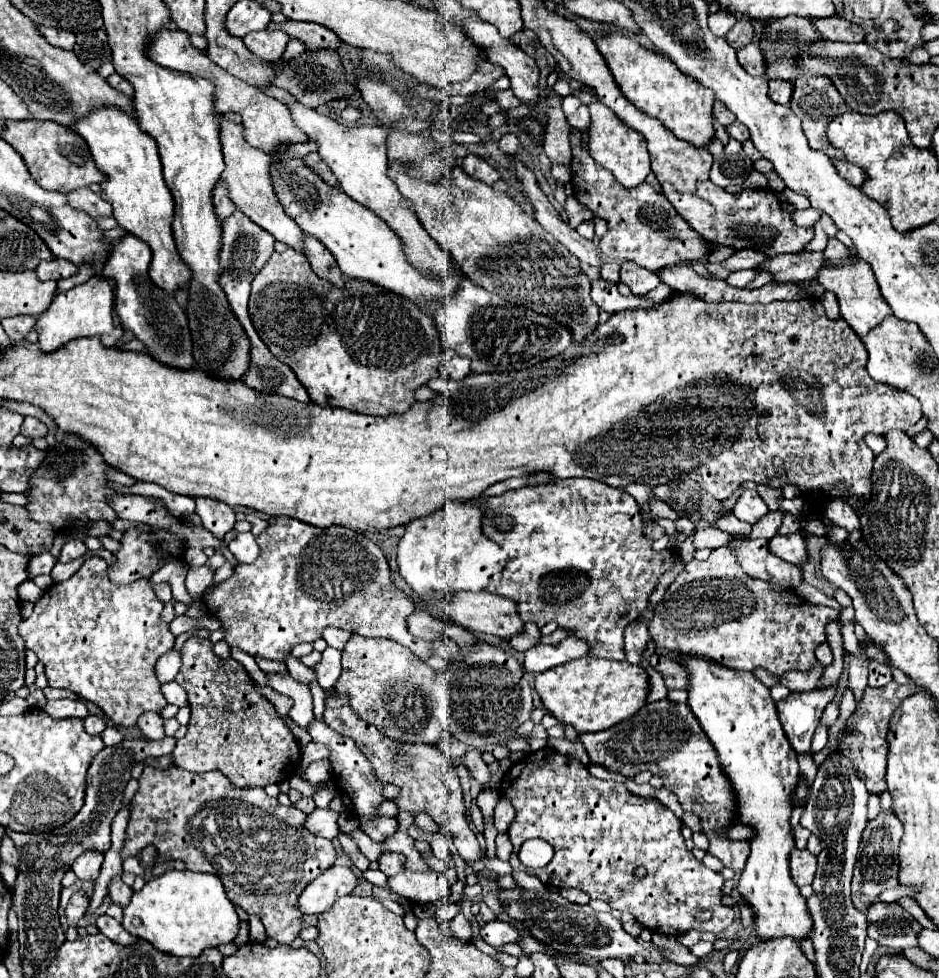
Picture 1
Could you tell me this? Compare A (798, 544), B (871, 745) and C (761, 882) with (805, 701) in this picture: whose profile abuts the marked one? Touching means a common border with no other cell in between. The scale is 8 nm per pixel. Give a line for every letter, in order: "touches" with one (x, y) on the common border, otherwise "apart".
A: apart
B: apart
C: touches (783, 730)

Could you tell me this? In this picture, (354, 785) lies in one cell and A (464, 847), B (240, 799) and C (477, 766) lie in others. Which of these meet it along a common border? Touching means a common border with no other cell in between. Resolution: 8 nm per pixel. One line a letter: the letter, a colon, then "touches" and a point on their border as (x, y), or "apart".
A: touches (358, 748)
B: apart
C: apart

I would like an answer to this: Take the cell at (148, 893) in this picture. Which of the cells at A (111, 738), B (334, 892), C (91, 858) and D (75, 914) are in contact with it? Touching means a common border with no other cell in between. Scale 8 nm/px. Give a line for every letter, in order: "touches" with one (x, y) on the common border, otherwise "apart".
A: apart
B: apart
C: apart
D: apart

